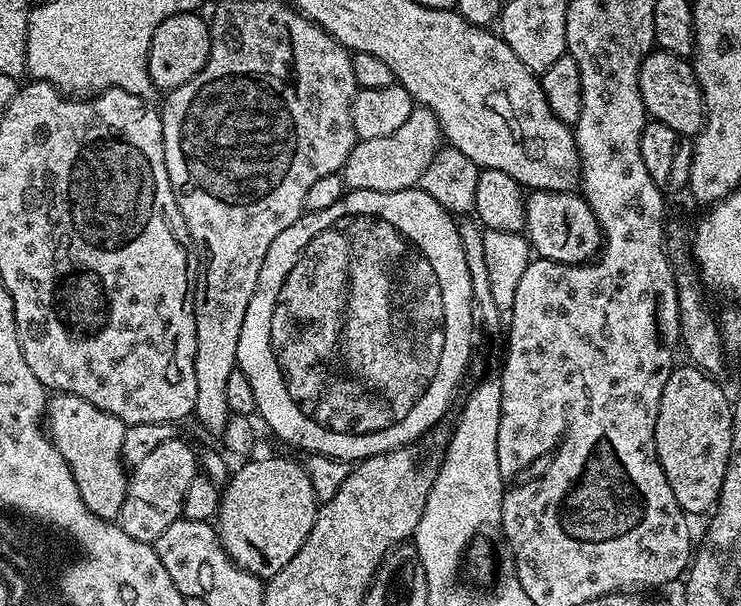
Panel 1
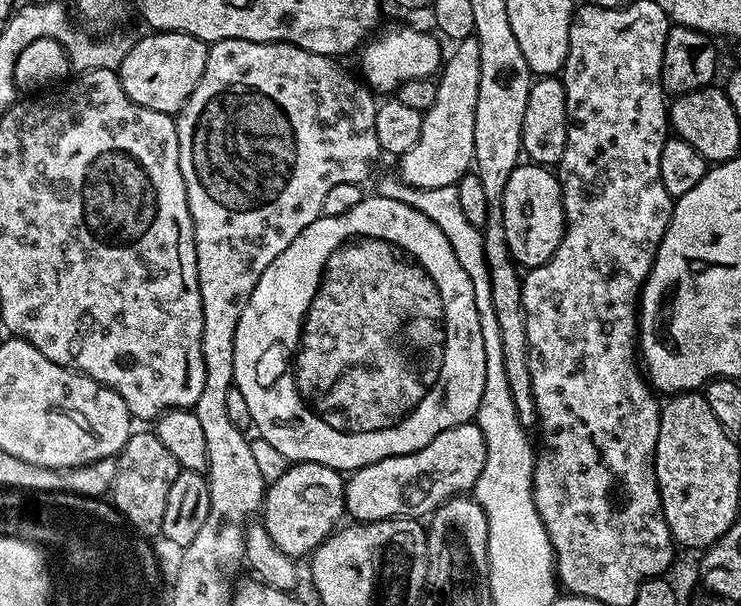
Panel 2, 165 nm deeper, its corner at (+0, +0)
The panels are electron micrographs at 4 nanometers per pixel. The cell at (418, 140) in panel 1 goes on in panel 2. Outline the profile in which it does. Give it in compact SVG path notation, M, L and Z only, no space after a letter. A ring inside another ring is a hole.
M474 35L466 37L455 45L452 53L447 53L436 80L434 106L422 114L422 128L420 137L406 154L398 157L398 175L405 184L415 188L437 188L457 184L461 178L473 167L474 156L474 124L475 106L478 104L479 79L481 77L481 63L479 62L479 44Z

